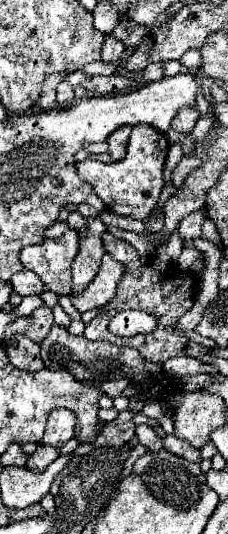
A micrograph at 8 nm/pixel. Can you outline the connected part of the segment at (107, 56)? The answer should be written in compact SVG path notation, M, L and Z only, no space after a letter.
M106 35L106 41L102 43L102 51L100 51L102 61L104 63L114 63L114 61L120 59L122 53L124 53L124 45L118 43L112 35Z

